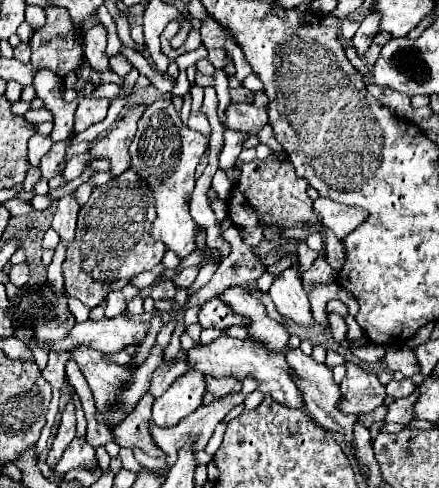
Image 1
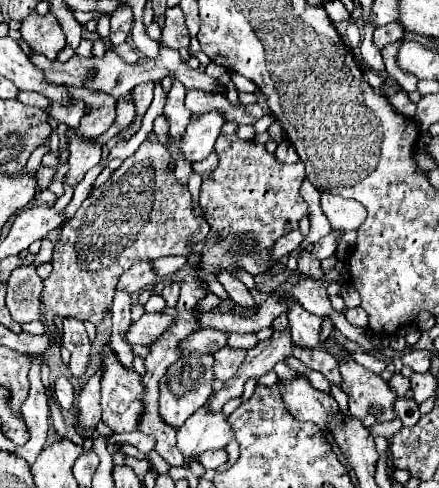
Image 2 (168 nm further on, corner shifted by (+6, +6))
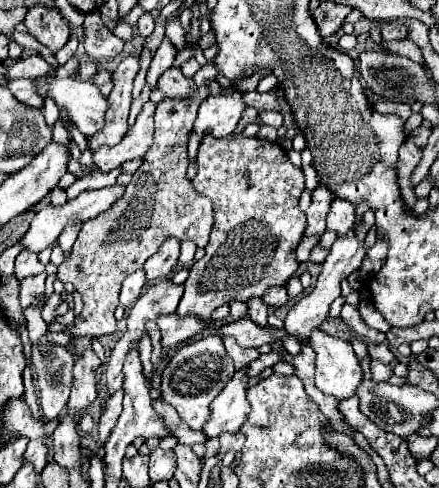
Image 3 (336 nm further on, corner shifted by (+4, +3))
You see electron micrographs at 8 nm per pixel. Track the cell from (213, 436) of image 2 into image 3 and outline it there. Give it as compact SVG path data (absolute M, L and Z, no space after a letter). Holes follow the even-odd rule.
M249 364L239 368L231 382L227 382L227 386L223 388L223 392L211 402L211 418L205 424L203 432L207 434L207 438L215 438L221 432L239 432L241 424L247 420L249 414L249 404L247 404L247 376Z

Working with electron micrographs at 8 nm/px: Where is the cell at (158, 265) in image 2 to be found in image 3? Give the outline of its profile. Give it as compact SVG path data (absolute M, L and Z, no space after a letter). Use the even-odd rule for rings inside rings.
M189 240L189 242L183 242L183 244L181 244L181 256L179 256L179 266L191 266L189 262L193 262L195 250L197 250L197 244L195 244L193 240Z

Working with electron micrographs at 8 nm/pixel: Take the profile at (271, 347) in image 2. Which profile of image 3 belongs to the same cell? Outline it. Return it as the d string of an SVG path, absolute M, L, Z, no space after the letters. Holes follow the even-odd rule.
M357 216L355 224L353 224L351 232L347 232L347 236L341 236L341 238L335 240L335 244L331 246L331 252L329 252L327 260L323 262L323 270L321 270L321 274L319 274L319 278L317 278L317 284L313 286L313 290L311 290L305 298L301 298L301 300L289 310L289 314L287 314L287 318L285 318L285 328L287 328L291 334L309 338L311 332L313 332L313 330L325 320L325 316L329 314L331 302L341 294L341 288L339 288L341 280L347 278L353 270L357 270L357 268L361 266L361 262L363 262L363 258L365 258L367 252L365 252L363 242L357 240L357 236L355 236L355 230L357 230L359 224L363 224L363 216Z

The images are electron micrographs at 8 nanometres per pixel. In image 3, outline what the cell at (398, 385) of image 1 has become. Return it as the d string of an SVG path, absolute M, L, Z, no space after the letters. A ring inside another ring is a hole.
M371 360L371 374L373 374L375 382L381 382L381 380L387 380L393 372L391 372L389 364L383 364L379 360Z

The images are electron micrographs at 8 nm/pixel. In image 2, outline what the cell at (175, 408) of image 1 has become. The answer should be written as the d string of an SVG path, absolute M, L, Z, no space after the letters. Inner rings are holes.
M193 353L187 359L177 359L165 373L165 377L161 379L161 393L159 393L159 413L161 419L167 425L179 427L183 425L183 421L193 415L199 407L203 407L207 403L207 399L213 395L213 355L199 355Z

